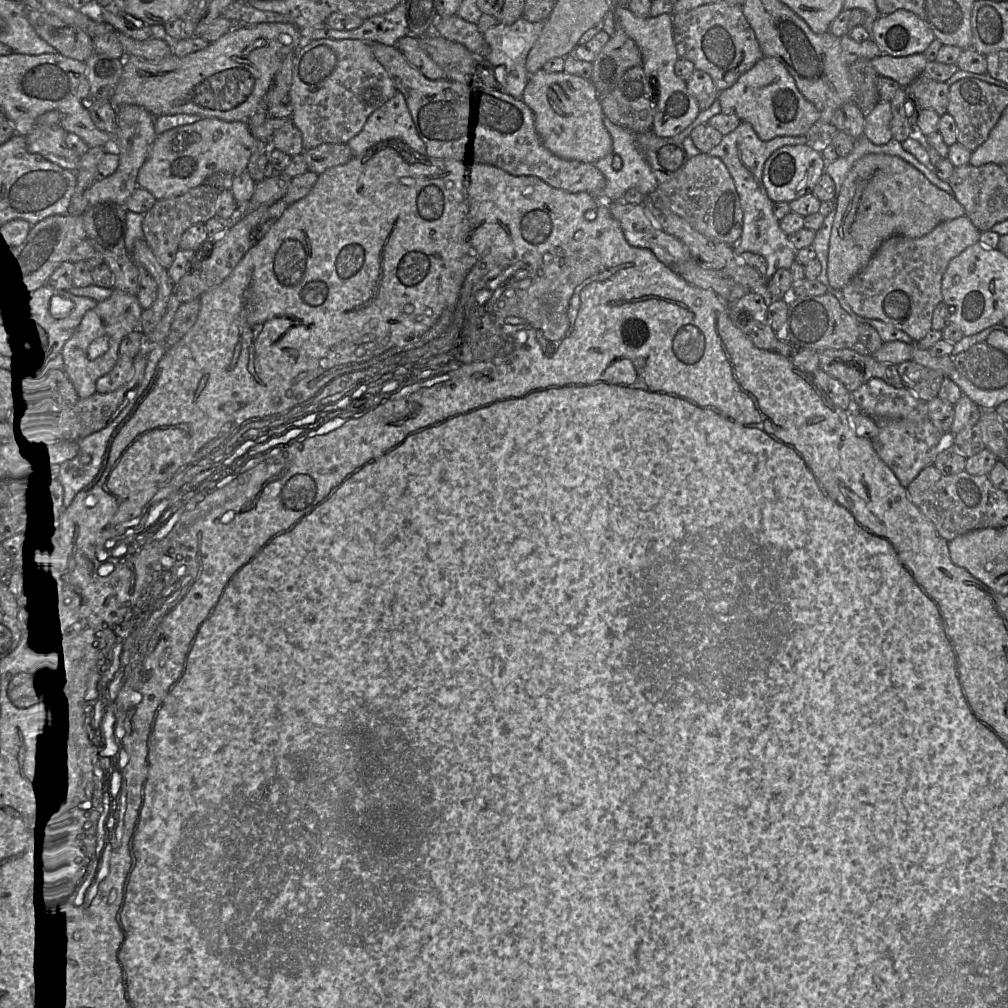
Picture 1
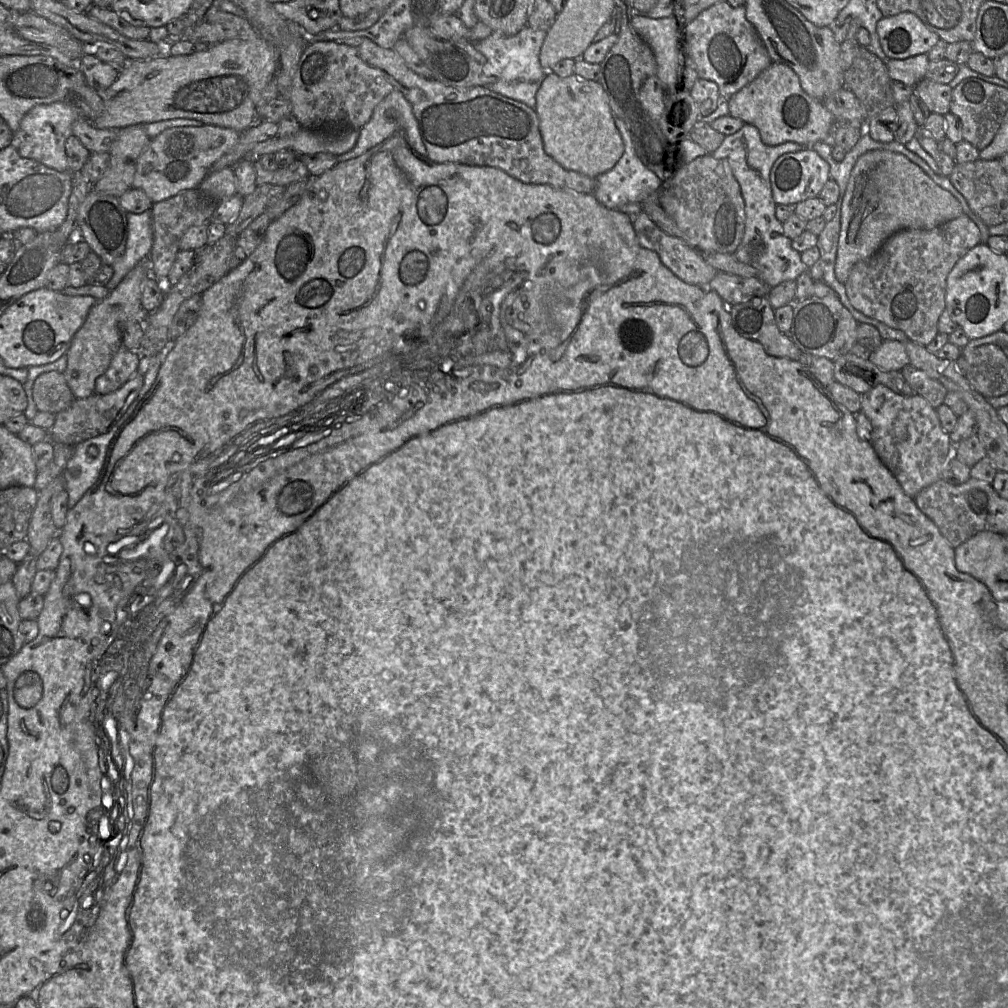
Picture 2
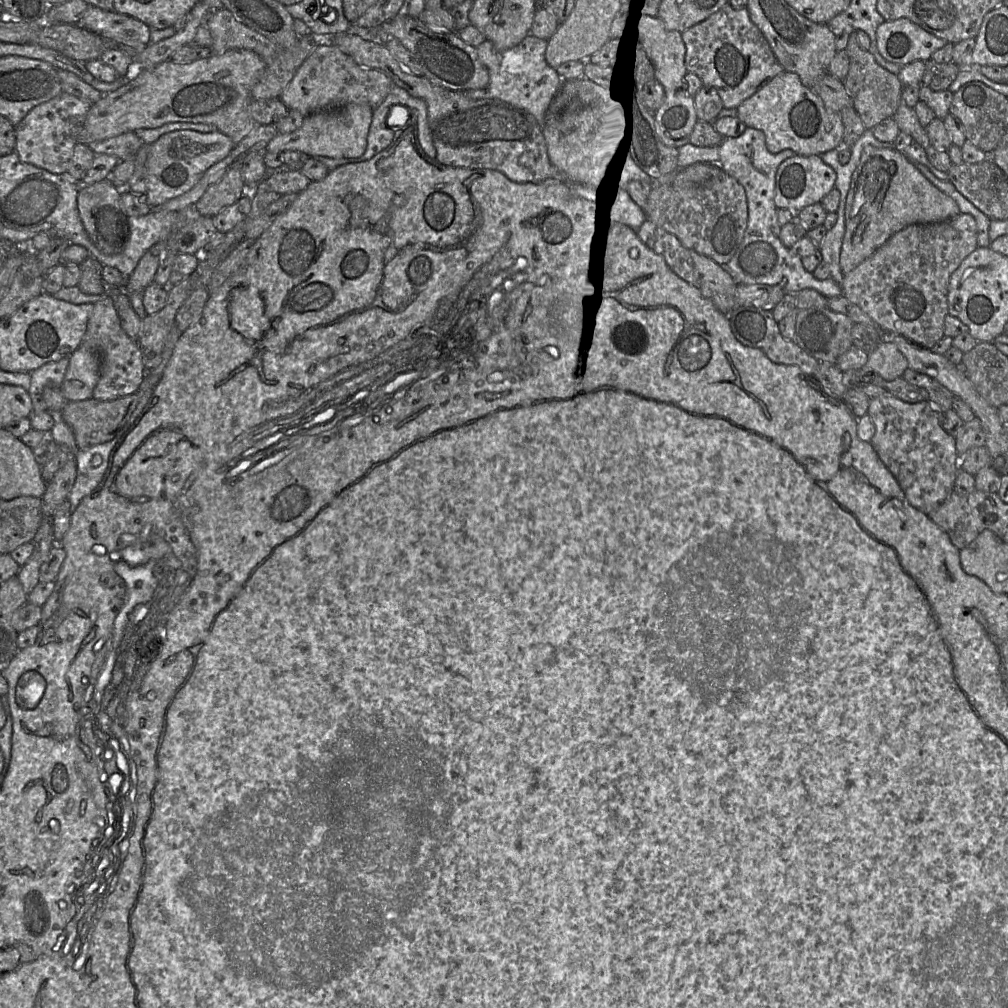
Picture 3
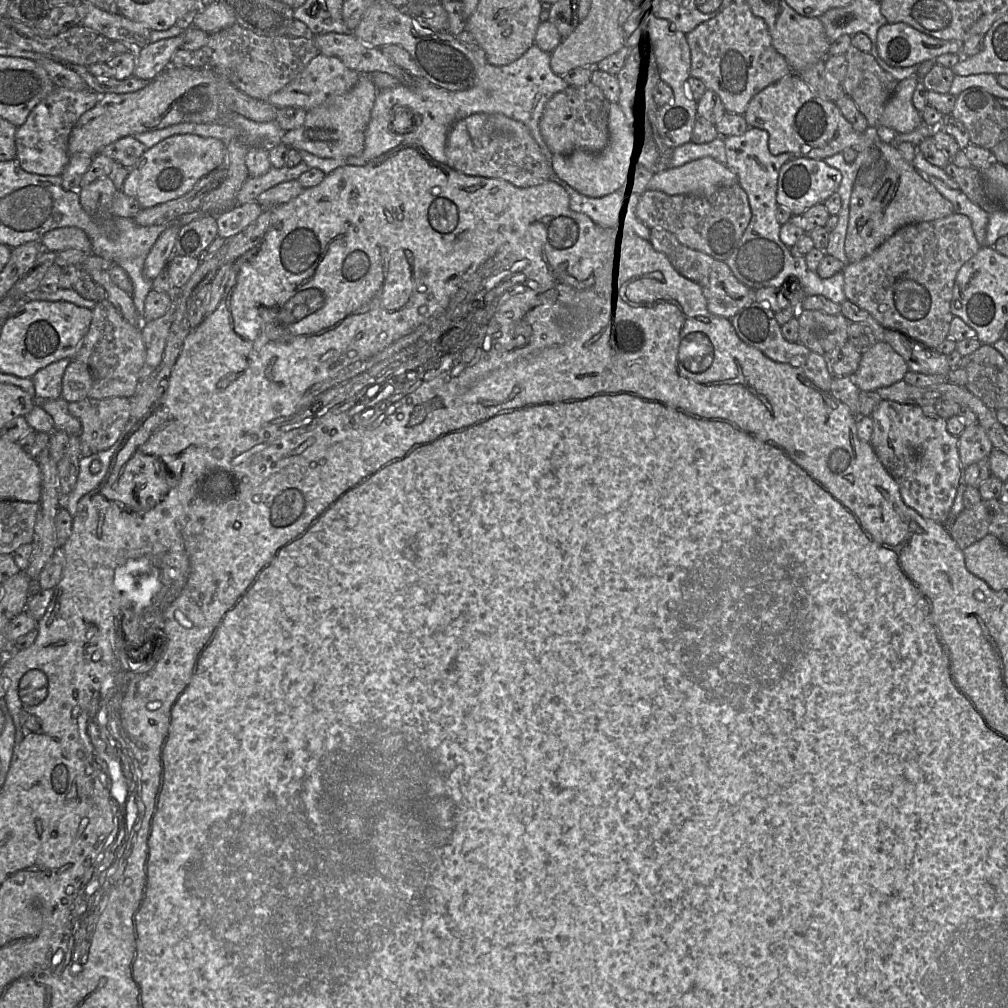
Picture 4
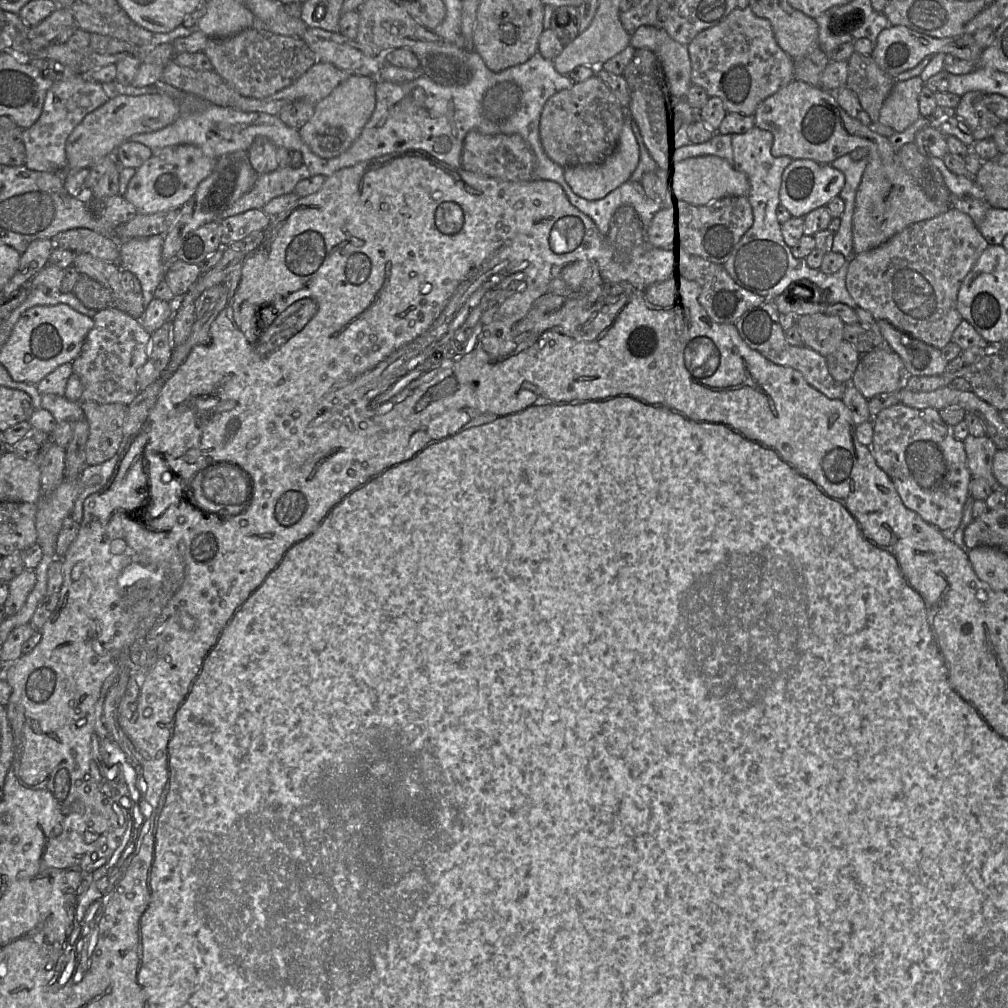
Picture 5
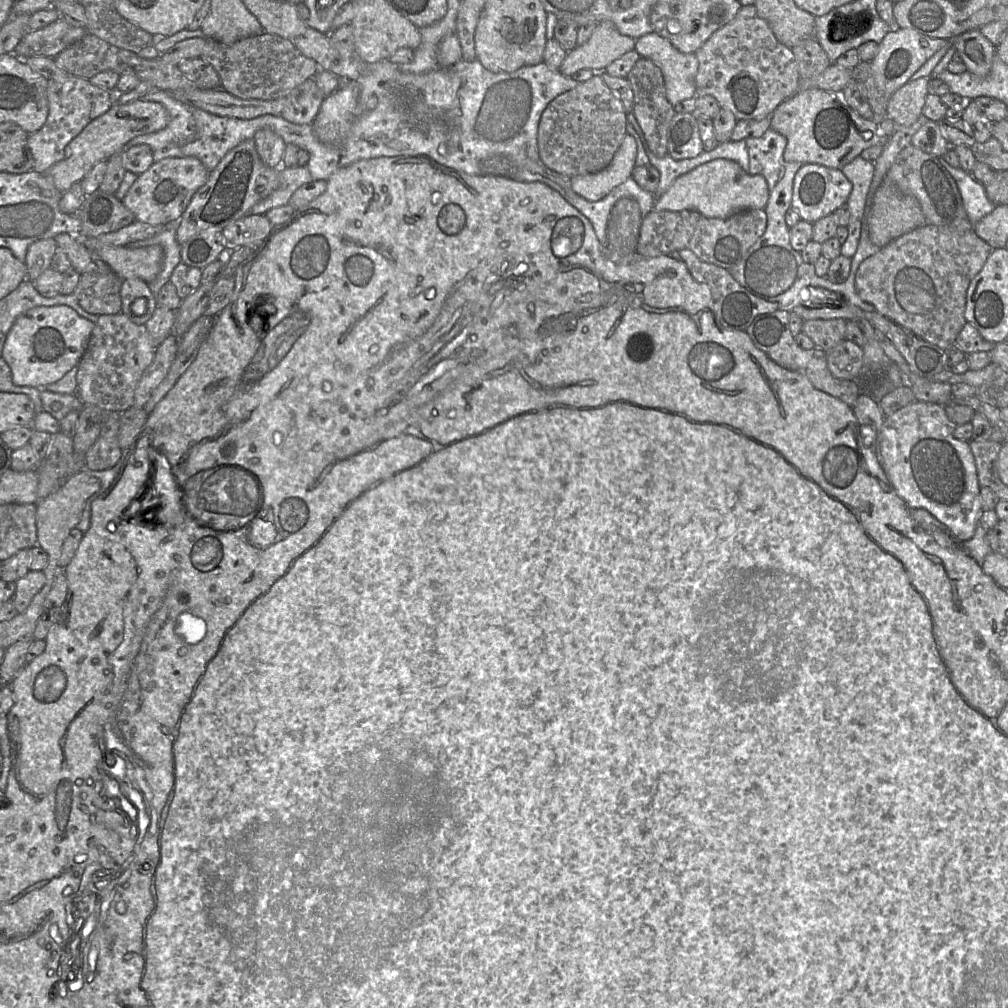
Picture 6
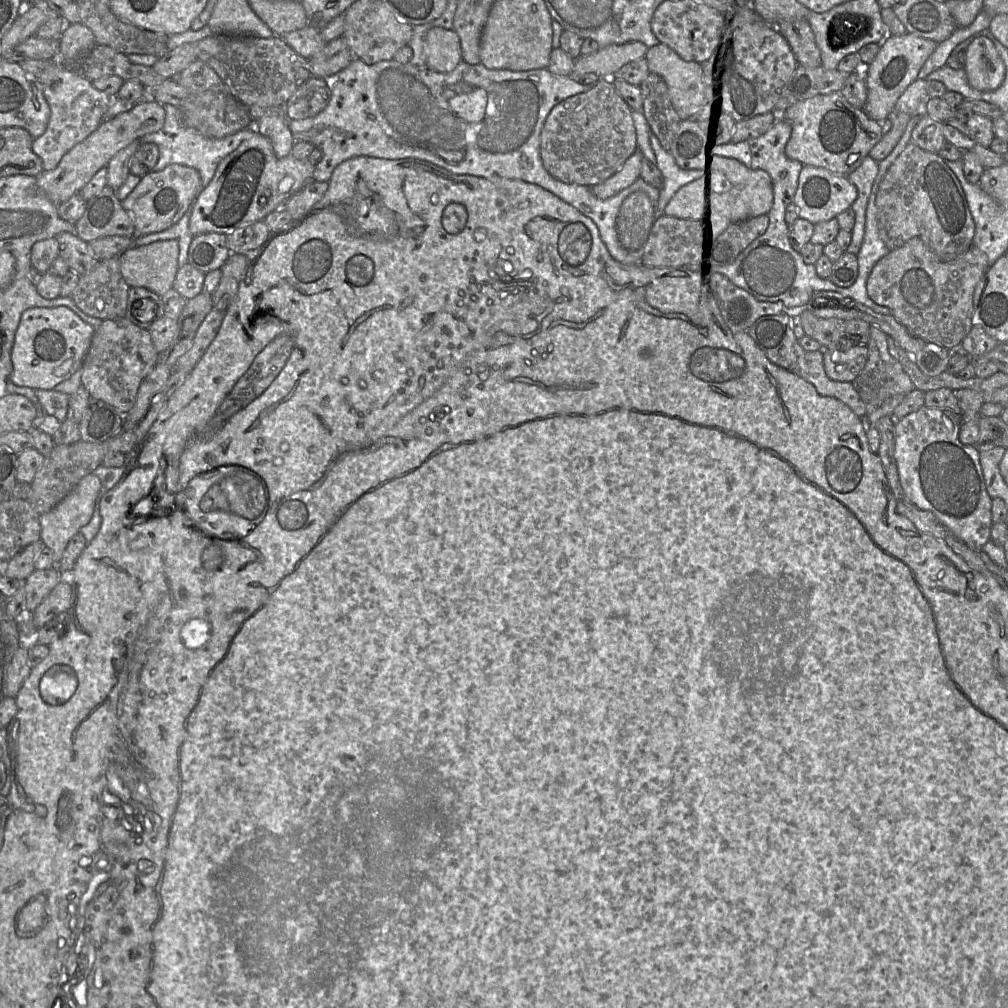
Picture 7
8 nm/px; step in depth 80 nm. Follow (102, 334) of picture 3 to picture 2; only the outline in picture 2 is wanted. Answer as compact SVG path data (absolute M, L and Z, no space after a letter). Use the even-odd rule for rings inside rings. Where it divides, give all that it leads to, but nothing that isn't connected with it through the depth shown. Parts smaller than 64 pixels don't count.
M121 346L113 356L106 372L97 378L95 392L108 394L122 387L144 367L144 358L139 351L131 351Z

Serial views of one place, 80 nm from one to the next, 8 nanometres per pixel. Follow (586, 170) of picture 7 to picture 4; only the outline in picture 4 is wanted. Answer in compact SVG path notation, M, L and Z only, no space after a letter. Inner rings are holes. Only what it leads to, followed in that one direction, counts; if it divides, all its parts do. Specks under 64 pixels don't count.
M591 82L579 86L568 85L553 95L546 103L540 120L540 132L551 153L601 152L609 141L610 105L603 92Z

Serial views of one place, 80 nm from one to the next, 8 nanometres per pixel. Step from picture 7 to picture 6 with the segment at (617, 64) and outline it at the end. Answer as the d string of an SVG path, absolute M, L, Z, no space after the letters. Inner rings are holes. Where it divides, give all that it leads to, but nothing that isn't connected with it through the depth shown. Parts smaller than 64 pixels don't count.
M601 21L586 43L567 52L559 71L571 78L582 69L605 72L613 61L635 50L635 43L636 39L620 34L611 21Z

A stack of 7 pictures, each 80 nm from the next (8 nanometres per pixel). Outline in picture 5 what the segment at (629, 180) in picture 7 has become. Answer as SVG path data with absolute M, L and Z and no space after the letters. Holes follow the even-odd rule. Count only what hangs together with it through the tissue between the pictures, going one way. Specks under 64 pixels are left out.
M625 110L625 121L623 128L620 133L619 141L617 147L613 153L608 156L602 163L591 164L591 165L577 165L564 168L564 177L566 182L569 184L571 189L580 197L587 200L599 200L608 195L611 191L616 189L618 186L622 185L630 179L631 174L635 170L639 160L639 149L636 139L631 130L631 121L626 118Z

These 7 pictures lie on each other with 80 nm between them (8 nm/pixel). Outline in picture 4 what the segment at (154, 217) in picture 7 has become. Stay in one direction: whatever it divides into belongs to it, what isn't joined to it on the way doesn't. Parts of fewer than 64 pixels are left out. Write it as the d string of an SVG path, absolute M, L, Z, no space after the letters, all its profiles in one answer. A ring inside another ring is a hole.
M177 134L146 149L122 187L122 192L136 199L142 209L179 198L213 170L225 164L226 145L219 139L194 134Z

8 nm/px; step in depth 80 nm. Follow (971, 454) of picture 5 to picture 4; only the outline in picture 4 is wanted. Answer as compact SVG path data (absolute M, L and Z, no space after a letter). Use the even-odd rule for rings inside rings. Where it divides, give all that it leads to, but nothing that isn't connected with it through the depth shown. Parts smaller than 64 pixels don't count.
M980 424L966 426L958 437L958 449L963 468L989 458L993 445Z

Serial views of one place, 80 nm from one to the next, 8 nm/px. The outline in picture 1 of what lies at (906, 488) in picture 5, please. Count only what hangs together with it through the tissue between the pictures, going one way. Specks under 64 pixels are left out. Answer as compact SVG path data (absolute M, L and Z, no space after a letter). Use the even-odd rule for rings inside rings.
M871 378L851 394L854 408L872 417L879 425L878 435L871 440L873 447L906 488L922 469L933 465L942 449L943 433L931 421L927 401L906 387L893 387L880 378Z

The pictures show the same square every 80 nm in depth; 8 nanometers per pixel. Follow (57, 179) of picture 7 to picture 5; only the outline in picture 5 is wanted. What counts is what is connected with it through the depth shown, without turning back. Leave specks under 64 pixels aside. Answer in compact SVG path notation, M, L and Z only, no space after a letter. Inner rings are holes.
M166 94L138 96L116 95L87 114L66 140L66 172L90 168L94 163L114 151L134 134L160 130L173 123L181 115L179 102Z

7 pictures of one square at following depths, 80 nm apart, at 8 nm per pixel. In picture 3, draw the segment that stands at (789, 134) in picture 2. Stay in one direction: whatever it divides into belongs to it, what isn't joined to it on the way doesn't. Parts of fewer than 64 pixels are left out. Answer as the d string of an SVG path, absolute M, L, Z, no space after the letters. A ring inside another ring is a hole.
M786 70L743 101L736 116L747 127L763 131L766 147L772 154L790 149L796 155L820 155L842 145L844 127L840 114L827 109L821 98L802 84L798 74Z

